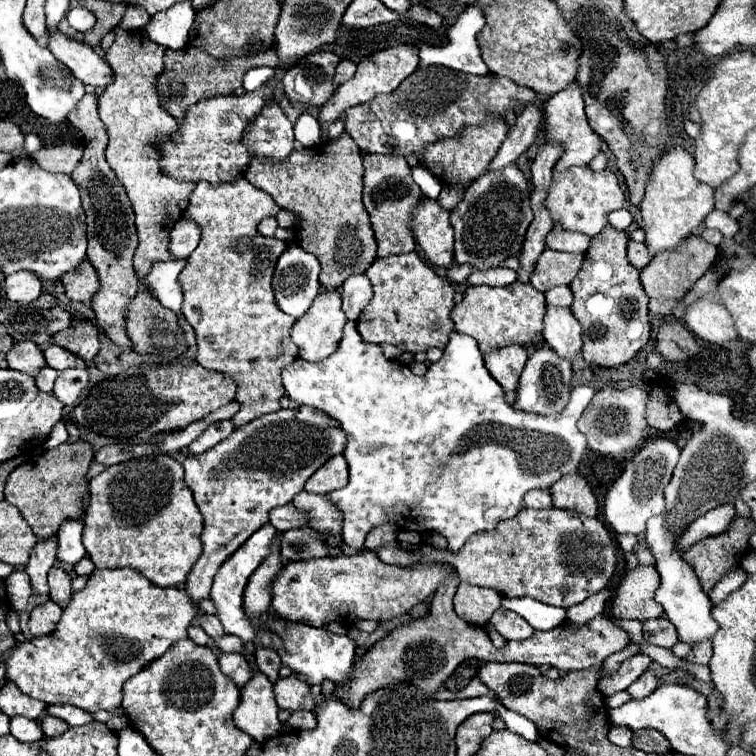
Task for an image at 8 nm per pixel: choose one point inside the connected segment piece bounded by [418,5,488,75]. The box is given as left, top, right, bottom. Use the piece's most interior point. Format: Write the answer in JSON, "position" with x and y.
{"position":[462,54]}

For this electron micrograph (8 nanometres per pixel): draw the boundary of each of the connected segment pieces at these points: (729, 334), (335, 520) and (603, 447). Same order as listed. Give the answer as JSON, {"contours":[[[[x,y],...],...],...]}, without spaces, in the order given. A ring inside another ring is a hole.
{"contours":[[[[698,299],[694,305],[690,305],[686,309],[684,321],[696,337],[708,343],[722,345],[726,341],[738,339],[738,331],[734,329],[728,309],[718,303],[708,303],[708,299]]],[[[300,491],[292,505],[306,513],[308,525],[316,529],[322,535],[340,535],[342,533],[342,513],[340,509],[330,501],[328,495],[316,495],[308,491]]],[[[604,387],[586,407],[584,415],[578,421],[578,429],[586,435],[590,449],[600,455],[618,457],[626,453],[636,453],[654,435],[652,427],[646,423],[646,403],[648,391],[642,387]]]]}

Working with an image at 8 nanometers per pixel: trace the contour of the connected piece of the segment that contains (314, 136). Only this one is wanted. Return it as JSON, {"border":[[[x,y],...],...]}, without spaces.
{"border":[[[302,113],[294,123],[294,135],[304,147],[312,147],[320,143],[320,123],[312,115]]]}

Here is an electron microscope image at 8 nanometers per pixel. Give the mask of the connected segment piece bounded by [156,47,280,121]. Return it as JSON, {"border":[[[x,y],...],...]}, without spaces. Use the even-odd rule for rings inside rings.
{"border":[[[184,47],[180,51],[170,51],[168,49],[166,59],[172,59],[172,69],[164,69],[164,73],[158,75],[156,85],[158,85],[158,95],[162,99],[162,105],[178,121],[184,119],[188,107],[192,107],[194,103],[198,103],[202,99],[210,99],[210,97],[218,97],[218,95],[232,95],[242,85],[242,77],[248,69],[254,69],[254,67],[260,67],[260,65],[268,65],[268,67],[274,67],[274,69],[280,67],[280,61],[278,61],[274,49],[268,49],[268,51],[264,51],[264,55],[256,55],[256,57],[216,61],[210,55],[204,55],[196,47]]]}

